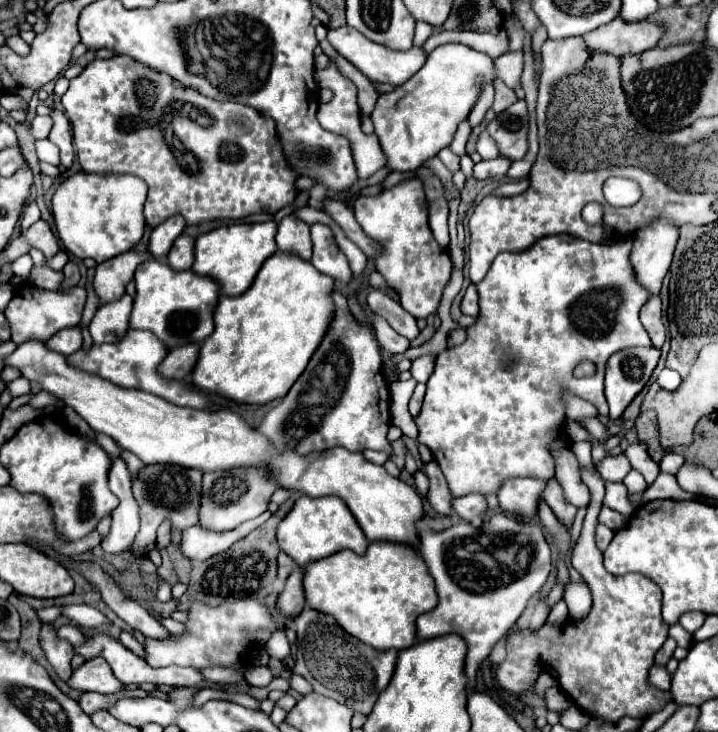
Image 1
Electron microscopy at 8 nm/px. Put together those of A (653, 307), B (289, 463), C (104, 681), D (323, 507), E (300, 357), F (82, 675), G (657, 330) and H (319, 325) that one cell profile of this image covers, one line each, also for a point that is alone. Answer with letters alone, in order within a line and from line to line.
A G
B
C F
D
E H

